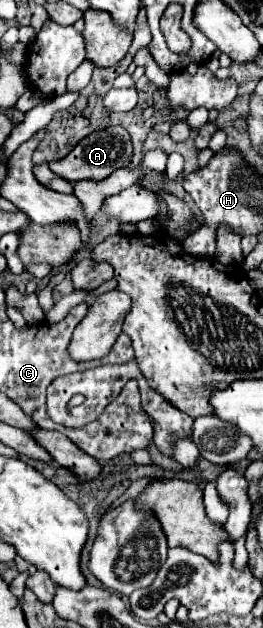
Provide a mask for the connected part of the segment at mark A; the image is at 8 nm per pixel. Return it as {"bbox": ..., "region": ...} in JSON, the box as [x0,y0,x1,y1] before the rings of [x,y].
{"bbox":[49,127,133,183],"region":[[[107,127],[101,131],[95,131],[93,135],[87,135],[85,139],[81,139],[73,151],[69,151],[69,155],[65,155],[63,159],[51,161],[49,167],[61,175],[63,179],[75,183],[75,181],[83,181],[83,179],[91,179],[91,181],[103,181],[107,179],[113,171],[121,169],[129,157],[133,153],[131,147],[131,137],[123,127]]]}

